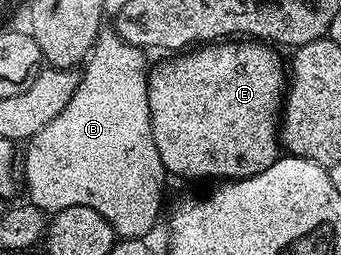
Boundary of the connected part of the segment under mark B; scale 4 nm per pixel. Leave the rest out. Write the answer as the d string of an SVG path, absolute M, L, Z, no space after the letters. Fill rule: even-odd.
M101 29L100 34L96 37L96 43L92 45L92 52L88 55L82 66L80 74L80 83L76 85L76 91L70 96L70 102L42 128L33 135L27 143L28 151L22 154L22 182L28 185L27 201L38 209L45 212L55 212L62 208L71 206L85 206L94 208L94 212L102 215L109 224L114 228L117 239L121 238L142 238L147 239L148 233L156 226L156 217L160 214L160 185L166 179L166 171L162 160L158 156L158 148L154 148L154 136L152 135L152 125L150 124L150 104L148 103L148 80L146 77L146 66L144 70L145 51L139 50L134 44L126 44L116 34L115 29Z

